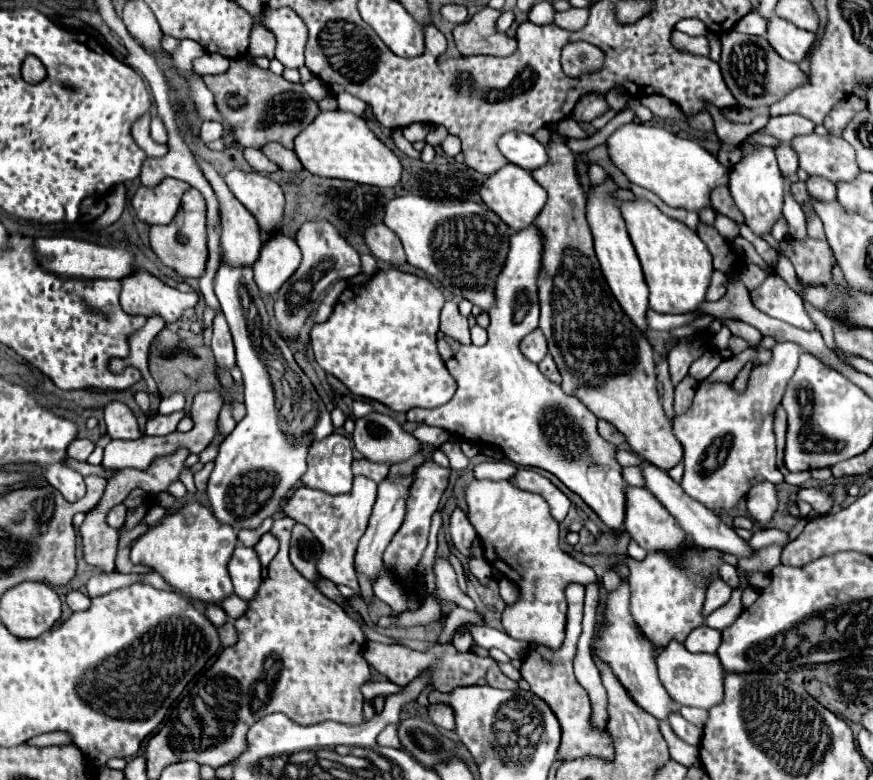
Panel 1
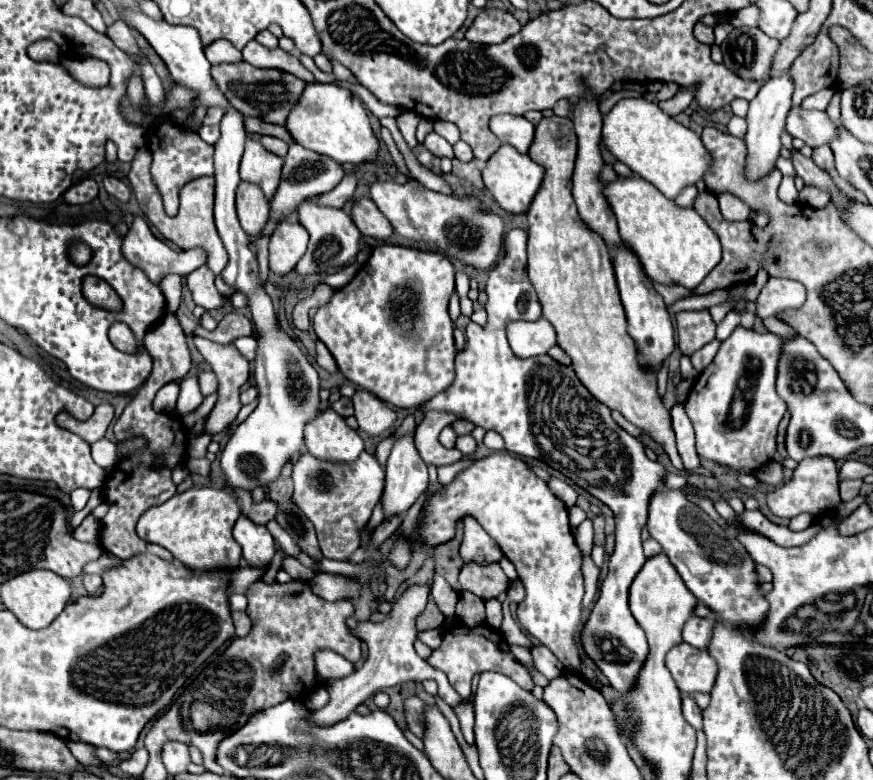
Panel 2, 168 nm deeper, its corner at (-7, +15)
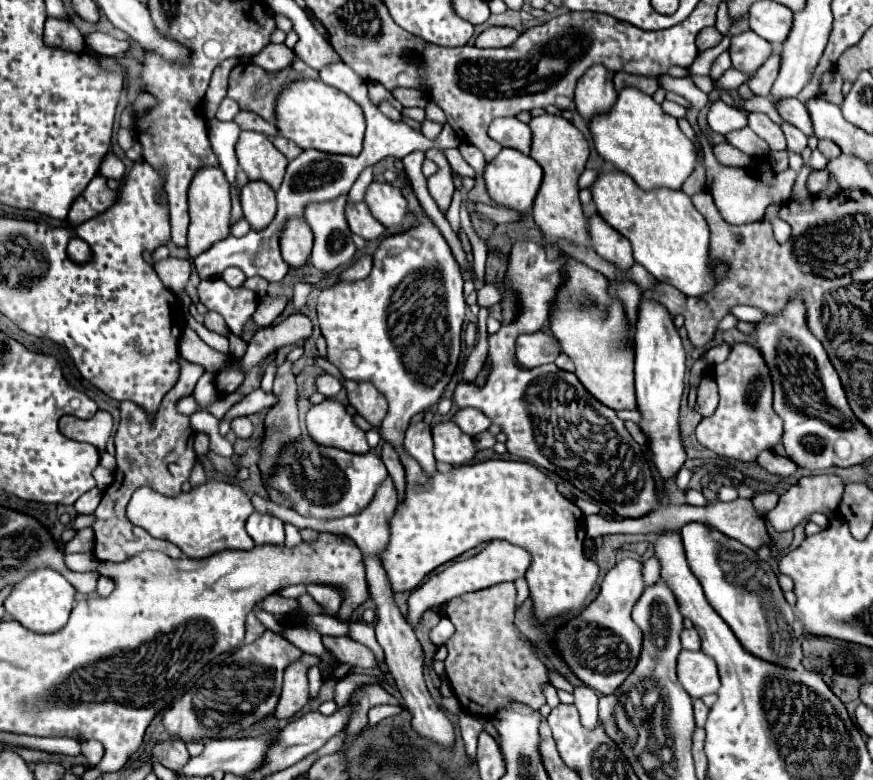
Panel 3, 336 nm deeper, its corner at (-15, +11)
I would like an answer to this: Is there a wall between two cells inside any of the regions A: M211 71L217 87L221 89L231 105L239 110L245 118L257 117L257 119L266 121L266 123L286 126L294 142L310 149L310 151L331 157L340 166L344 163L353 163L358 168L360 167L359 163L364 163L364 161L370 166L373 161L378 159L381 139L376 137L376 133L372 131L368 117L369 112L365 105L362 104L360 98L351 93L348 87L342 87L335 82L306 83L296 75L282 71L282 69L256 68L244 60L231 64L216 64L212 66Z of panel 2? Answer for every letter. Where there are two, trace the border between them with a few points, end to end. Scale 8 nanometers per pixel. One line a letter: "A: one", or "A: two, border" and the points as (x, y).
A: two, border (307, 83), (303, 88), (299, 101), (289, 111), (284, 123), (285, 125)

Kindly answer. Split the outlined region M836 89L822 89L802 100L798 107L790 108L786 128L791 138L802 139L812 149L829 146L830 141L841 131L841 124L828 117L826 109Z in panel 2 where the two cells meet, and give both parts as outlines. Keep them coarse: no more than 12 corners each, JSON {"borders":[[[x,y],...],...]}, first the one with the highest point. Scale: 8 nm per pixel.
{"borders":[[[822,89],[799,107],[826,112],[836,89]],[[790,108],[785,131],[812,149],[829,146],[841,124],[820,110]]]}

